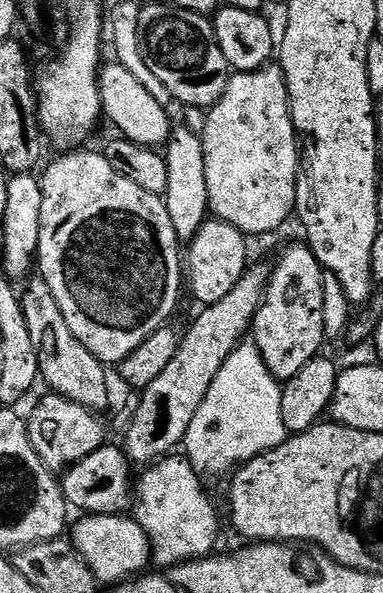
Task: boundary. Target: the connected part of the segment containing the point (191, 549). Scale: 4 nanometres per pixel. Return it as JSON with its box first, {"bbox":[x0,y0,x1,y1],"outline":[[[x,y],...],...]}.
{"bbox":[134,454,220,569],"outline":[[[169,454],[153,463],[147,470],[149,471],[140,480],[139,488],[138,485],[136,488],[134,518],[149,537],[153,565],[169,569],[183,562],[209,557],[215,551],[214,546],[220,536],[220,520],[204,490],[203,479],[194,465],[184,454]]]}

